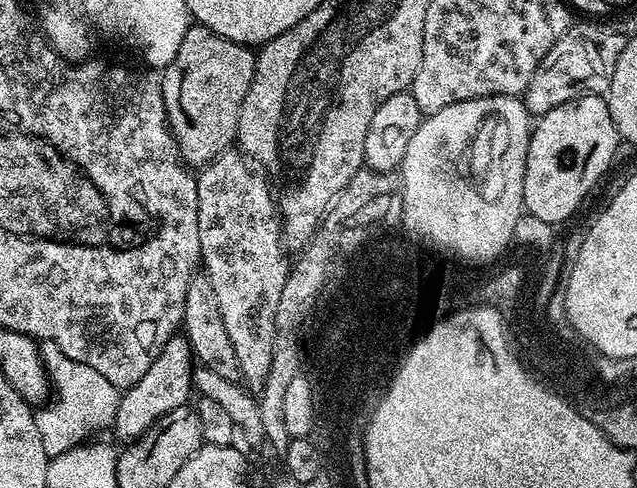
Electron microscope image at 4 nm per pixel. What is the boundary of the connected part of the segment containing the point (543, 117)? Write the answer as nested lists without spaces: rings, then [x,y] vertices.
[[[590,95],[588,97],[576,97],[574,101],[568,101],[563,103],[559,107],[555,107],[551,111],[540,114],[539,120],[541,121],[532,126],[529,134],[529,150],[527,151],[527,159],[525,160],[525,174],[523,175],[523,199],[525,200],[524,212],[531,216],[535,216],[536,219],[541,219],[544,223],[552,225],[554,227],[560,226],[560,221],[565,221],[577,208],[581,205],[581,200],[592,191],[597,185],[597,180],[604,175],[609,169],[609,164],[613,161],[613,152],[617,149],[617,143],[619,144],[619,136],[615,123],[612,122],[611,113],[608,111],[608,103],[606,98],[601,95]]]

